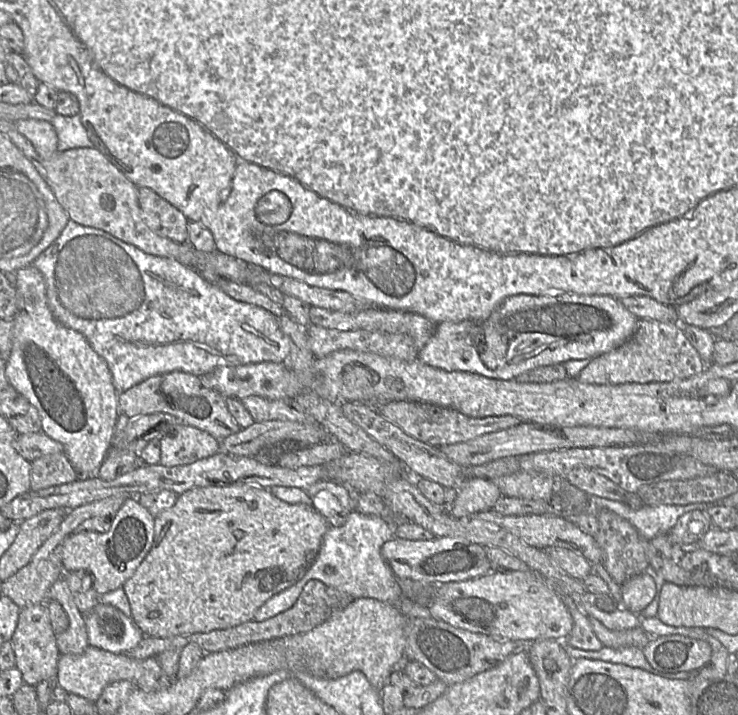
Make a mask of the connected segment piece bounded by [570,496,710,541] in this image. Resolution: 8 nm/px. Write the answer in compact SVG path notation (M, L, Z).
M590 496L590 497L589 497L588 504L587 504L587 509L586 509L585 511L580 512L580 513L572 512L570 517L575 517L575 516L577 516L577 515L579 515L579 514L581 514L581 513L584 513L584 512L591 512L591 513L593 513L593 514L596 514L596 518L597 518L597 513L598 513L600 510L602 510L602 509L607 509L607 510L612 511L612 512L614 512L615 514L619 515L620 517L622 517L622 518L628 520L628 521L636 528L636 530L638 531L639 535L640 535L642 538L644 538L644 539L646 539L646 540L649 541L650 539L652 539L652 538L654 538L654 537L656 537L656 536L668 534L668 533L670 532L670 530L673 528L673 526L677 523L677 521L681 518L681 516L684 515L685 513L690 512L690 511L693 511L693 510L698 510L698 509L699 509L699 510L705 510L705 509L708 507L708 505L710 505L710 504L694 503L694 504L688 504L688 505L658 505L658 506L643 505L640 509L638 509L638 510L633 510L633 509L631 509L626 503L621 503L621 502L617 502L617 501L614 501L614 500L608 500L608 499L600 498L600 497L597 497L597 496Z

